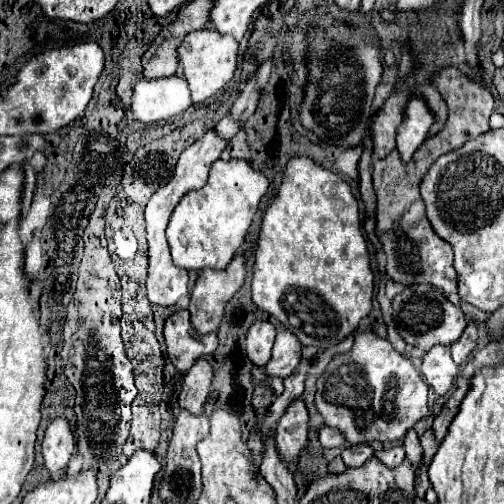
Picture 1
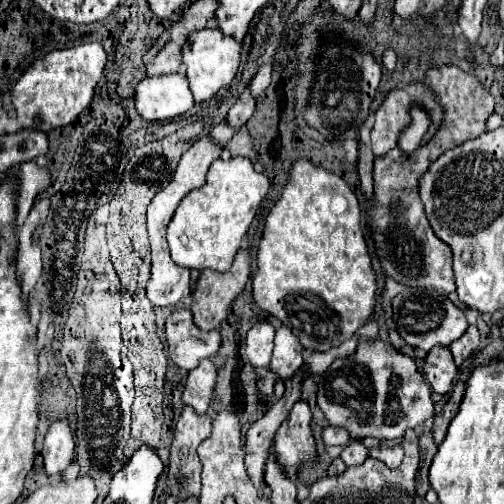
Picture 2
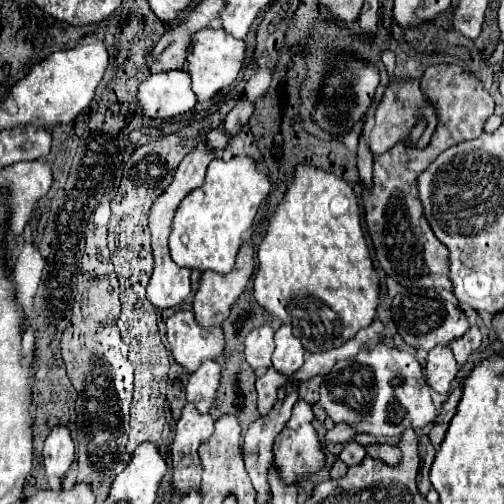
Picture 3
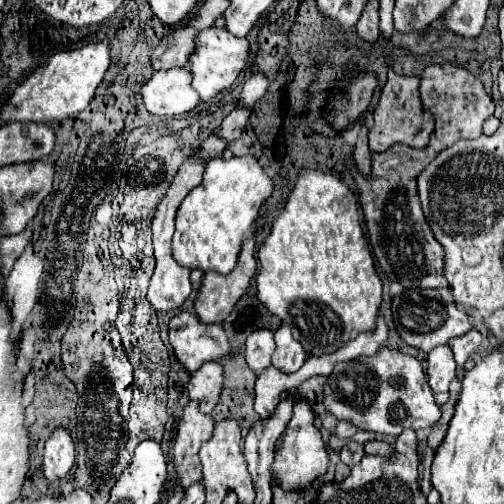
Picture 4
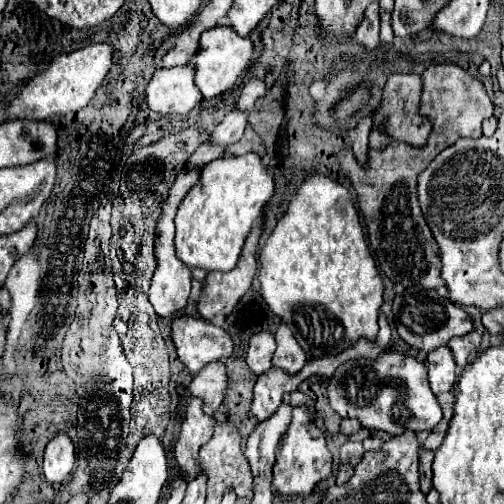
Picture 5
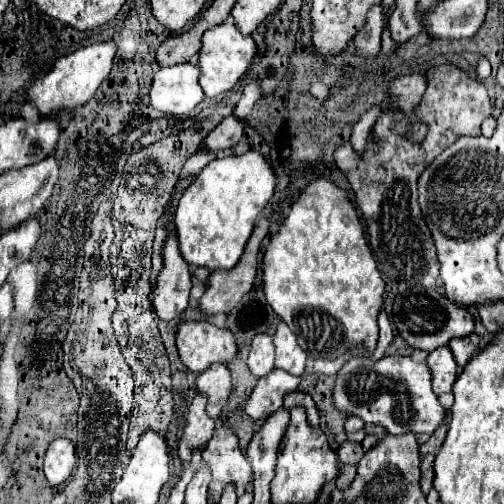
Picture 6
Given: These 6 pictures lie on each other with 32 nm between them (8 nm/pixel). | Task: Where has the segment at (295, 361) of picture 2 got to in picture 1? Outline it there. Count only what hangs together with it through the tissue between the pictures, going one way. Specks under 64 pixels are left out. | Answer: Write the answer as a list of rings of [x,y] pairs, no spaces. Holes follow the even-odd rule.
[[[282,328],[276,334],[272,358],[270,358],[270,362],[266,364],[264,370],[266,370],[268,376],[286,378],[300,364],[300,356],[302,356],[302,344],[298,342],[298,338],[290,330]]]

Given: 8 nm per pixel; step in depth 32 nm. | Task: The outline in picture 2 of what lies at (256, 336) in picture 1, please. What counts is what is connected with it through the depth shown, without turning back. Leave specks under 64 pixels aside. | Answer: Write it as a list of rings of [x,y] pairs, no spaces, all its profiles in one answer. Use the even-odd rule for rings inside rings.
[[[256,324],[246,338],[246,358],[256,370],[266,370],[274,350],[274,328],[270,324]]]

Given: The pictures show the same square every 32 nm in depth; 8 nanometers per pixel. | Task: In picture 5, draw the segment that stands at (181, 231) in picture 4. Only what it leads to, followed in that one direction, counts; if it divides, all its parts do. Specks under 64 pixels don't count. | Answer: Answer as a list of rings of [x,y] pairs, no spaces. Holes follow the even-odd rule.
[[[256,152],[208,162],[176,214],[176,254],[190,268],[228,272],[236,266],[254,220],[274,194],[274,178]]]

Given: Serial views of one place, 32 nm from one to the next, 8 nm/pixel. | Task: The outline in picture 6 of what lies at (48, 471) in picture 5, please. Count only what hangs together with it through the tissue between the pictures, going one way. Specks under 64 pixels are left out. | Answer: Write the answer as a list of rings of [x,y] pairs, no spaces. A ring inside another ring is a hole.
[[[58,438],[56,442],[52,442],[52,446],[44,456],[44,474],[48,484],[52,488],[62,486],[70,478],[74,470],[74,462],[76,462],[74,446],[68,438]]]

